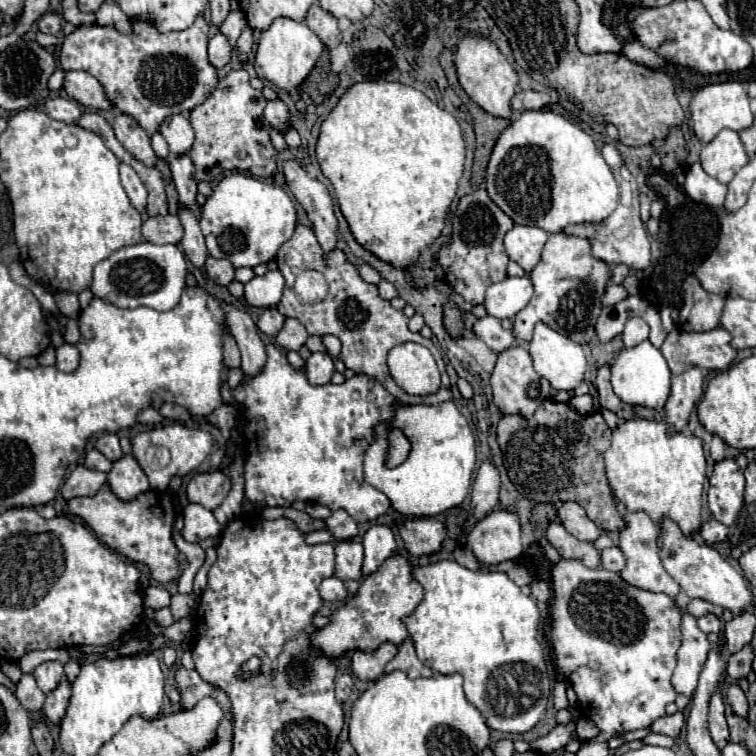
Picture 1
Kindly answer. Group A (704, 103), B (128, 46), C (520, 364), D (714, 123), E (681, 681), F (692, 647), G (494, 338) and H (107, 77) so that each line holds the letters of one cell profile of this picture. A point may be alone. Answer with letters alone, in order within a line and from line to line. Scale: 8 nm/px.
A D
B H
C
E F
G

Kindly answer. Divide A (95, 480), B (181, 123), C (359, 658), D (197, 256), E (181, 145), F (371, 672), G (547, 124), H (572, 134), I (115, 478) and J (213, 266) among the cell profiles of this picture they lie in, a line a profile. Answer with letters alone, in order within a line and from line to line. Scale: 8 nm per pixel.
A
B E
C F
D
G H
I
J

